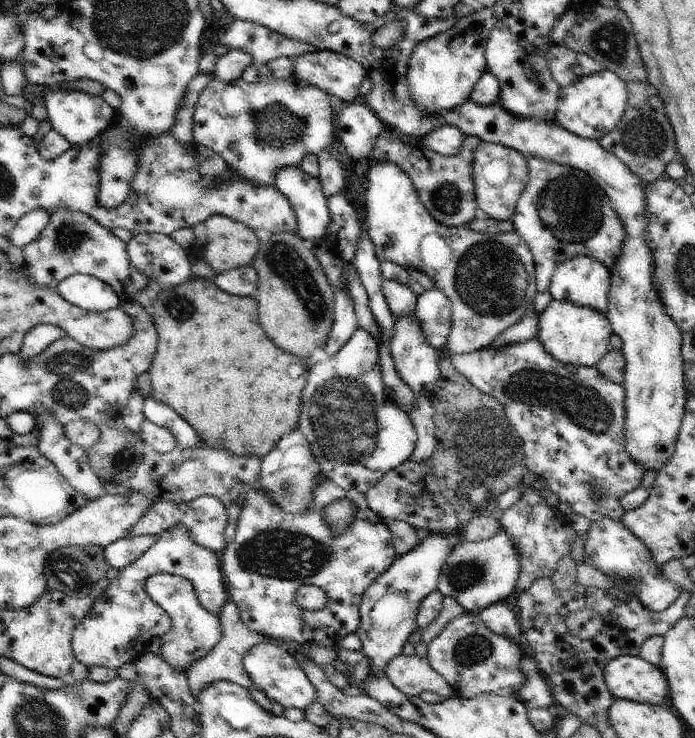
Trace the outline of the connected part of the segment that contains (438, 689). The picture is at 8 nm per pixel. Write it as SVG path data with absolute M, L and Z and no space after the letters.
M418 654L394 656L386 668L386 676L407 696L419 696L426 691L435 692L442 698L455 694L452 686L428 665L426 658L420 658Z

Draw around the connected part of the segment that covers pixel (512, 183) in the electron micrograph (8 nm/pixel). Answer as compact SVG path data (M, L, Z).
M481 141L472 160L475 161L473 166L474 193L480 215L498 221L511 220L516 213L516 204L520 199L520 194L524 192L528 184L526 158L514 148Z

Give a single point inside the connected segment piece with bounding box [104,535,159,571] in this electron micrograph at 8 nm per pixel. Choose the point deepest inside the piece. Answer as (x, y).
(120, 554)

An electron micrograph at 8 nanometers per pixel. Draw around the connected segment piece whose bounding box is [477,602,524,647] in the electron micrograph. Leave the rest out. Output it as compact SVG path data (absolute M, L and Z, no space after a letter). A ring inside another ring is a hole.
M496 602L484 610L480 610L477 615L492 632L499 636L512 636L512 640L516 640L516 644L523 646L523 631L520 628L519 620L514 612L503 604Z

